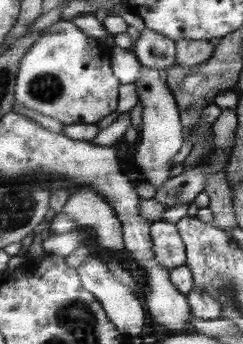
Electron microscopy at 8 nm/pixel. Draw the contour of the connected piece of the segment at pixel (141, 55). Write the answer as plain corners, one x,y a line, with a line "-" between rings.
143,28
139,36
131,44
130,50
134,53
140,65
152,67
155,71
165,73
166,67
174,61
174,41
167,36

